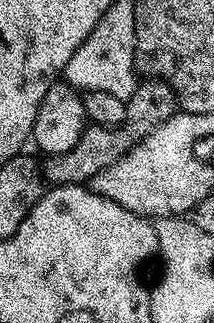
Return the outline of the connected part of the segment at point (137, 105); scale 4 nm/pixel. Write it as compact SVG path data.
M151 79L146 83L148 85L136 84L135 98L126 102L127 113L123 116L121 127L88 124L81 139L77 139L77 143L69 151L48 153L42 158L41 176L48 186L82 185L90 182L104 167L112 165L118 157L122 157L148 129L156 129L162 121L172 117L177 111L177 102L169 83L158 79Z

